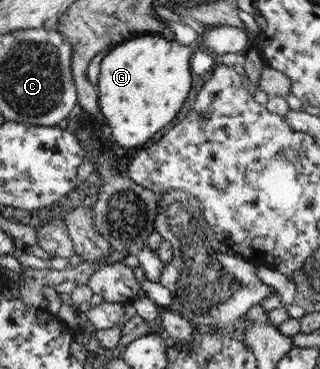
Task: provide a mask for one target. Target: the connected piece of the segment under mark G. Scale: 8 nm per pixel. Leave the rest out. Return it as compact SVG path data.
M137 34L111 47L99 63L97 90L99 96L97 107L99 114L105 118L111 136L119 148L133 148L143 145L161 128L174 121L177 110L181 108L187 94L190 94L191 73L190 59L193 43L181 46L168 34Z

